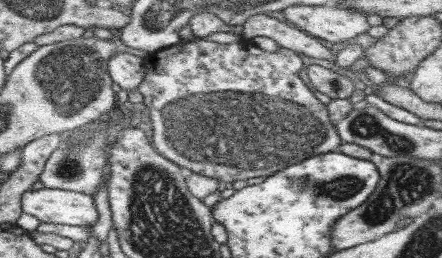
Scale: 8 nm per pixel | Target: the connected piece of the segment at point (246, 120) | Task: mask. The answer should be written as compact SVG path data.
M242 38L236 44L218 44L204 39L190 42L177 42L172 47L146 55L143 62L146 74L137 90L142 94L144 105L148 107L154 132L151 142L155 149L164 158L175 162L187 172L196 172L217 181L236 182L236 180L248 180L254 176L270 176L290 165L298 164L299 161L311 156L336 151L343 143L337 133L334 123L328 117L326 105L316 99L314 93L300 79L298 72L304 68L304 64L298 53L292 50L280 48L278 52L264 52L256 47L251 39Z

